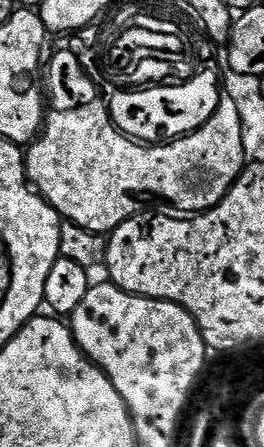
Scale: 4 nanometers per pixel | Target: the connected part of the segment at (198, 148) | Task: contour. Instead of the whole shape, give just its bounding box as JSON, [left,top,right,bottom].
[26,96,246,235]

